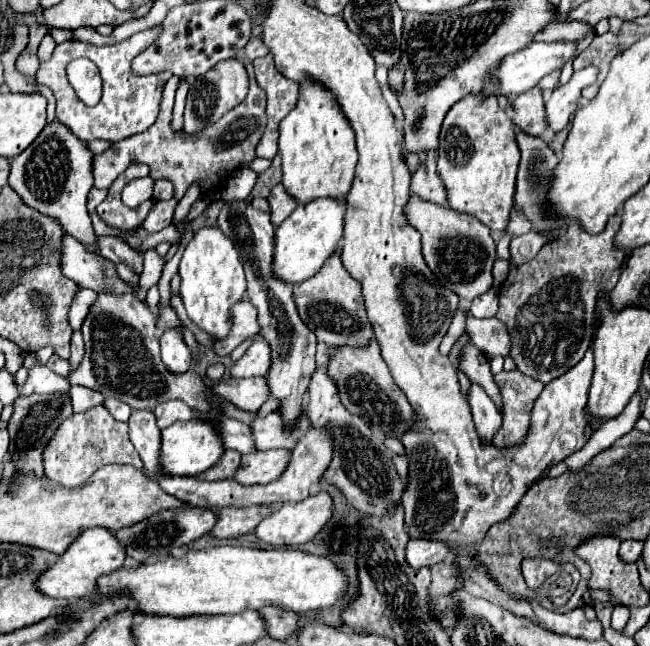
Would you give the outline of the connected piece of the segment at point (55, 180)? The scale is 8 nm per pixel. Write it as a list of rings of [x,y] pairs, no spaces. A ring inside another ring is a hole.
[[[57,120],[47,124],[37,136],[35,144],[27,148],[23,154],[15,156],[11,162],[9,186],[21,196],[21,200],[45,216],[51,216],[59,222],[65,234],[77,238],[85,250],[97,252],[97,236],[91,226],[91,218],[87,212],[87,194],[93,188],[93,170],[91,170],[93,154],[87,150],[87,142],[73,136],[63,124]]]

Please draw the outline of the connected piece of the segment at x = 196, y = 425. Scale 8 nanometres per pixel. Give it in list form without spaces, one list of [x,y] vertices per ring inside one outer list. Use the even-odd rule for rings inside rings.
[[[189,420],[189,422],[175,422],[169,428],[161,430],[161,454],[159,454],[159,468],[165,476],[195,476],[205,472],[207,468],[219,462],[223,454],[223,444],[217,434],[213,422],[203,420]]]

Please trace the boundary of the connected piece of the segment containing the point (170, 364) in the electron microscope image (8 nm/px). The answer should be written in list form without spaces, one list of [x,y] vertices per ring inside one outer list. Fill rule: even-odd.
[[[177,328],[163,332],[159,342],[161,342],[161,360],[167,370],[183,374],[191,368],[191,352],[183,342],[183,334]]]

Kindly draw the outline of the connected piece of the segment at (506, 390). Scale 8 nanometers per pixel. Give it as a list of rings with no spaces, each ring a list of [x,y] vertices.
[[[517,370],[499,372],[495,376],[495,384],[501,392],[503,424],[499,432],[495,432],[493,444],[499,448],[521,444],[527,434],[533,402],[541,394],[544,384],[523,376]]]

